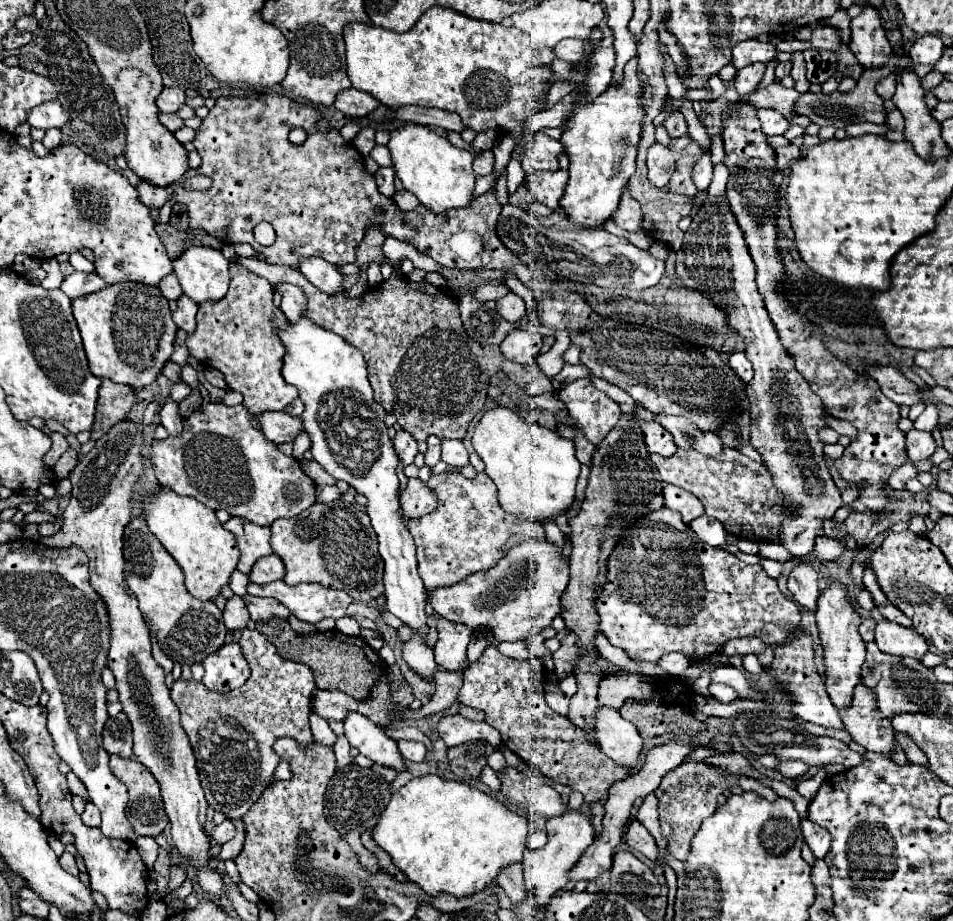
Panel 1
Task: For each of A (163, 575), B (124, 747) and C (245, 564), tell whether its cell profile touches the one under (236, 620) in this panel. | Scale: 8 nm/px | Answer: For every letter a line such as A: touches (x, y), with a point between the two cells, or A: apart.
A: touches (223, 621)
B: apart
C: apart

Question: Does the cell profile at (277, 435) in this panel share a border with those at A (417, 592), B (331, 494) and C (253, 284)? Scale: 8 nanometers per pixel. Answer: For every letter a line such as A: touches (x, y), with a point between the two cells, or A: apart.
A: touches (302, 423)
B: apart
C: touches (270, 411)

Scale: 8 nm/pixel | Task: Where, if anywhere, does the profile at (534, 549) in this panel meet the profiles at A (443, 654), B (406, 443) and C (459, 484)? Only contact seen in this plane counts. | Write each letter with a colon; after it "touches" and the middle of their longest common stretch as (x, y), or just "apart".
A: touches (457, 622)
B: apart
C: touches (486, 569)

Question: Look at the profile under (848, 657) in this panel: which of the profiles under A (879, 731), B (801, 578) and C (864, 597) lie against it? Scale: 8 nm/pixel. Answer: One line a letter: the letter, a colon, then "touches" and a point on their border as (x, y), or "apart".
A: touches (852, 698)
B: touches (816, 600)
C: touches (854, 605)

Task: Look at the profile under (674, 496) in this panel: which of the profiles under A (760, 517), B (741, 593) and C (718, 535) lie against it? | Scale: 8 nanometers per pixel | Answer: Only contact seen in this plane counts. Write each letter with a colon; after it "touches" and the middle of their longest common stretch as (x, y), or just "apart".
A: touches (691, 493)
B: touches (678, 512)
C: touches (695, 518)

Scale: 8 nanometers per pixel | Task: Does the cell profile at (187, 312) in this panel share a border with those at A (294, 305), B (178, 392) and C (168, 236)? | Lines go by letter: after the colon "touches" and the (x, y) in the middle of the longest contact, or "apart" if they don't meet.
A: apart
B: apart
C: apart

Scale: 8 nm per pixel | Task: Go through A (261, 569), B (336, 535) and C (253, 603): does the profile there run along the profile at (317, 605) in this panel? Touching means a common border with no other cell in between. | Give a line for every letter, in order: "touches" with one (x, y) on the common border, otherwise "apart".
A: touches (265, 583)
B: touches (321, 585)
C: touches (271, 597)

